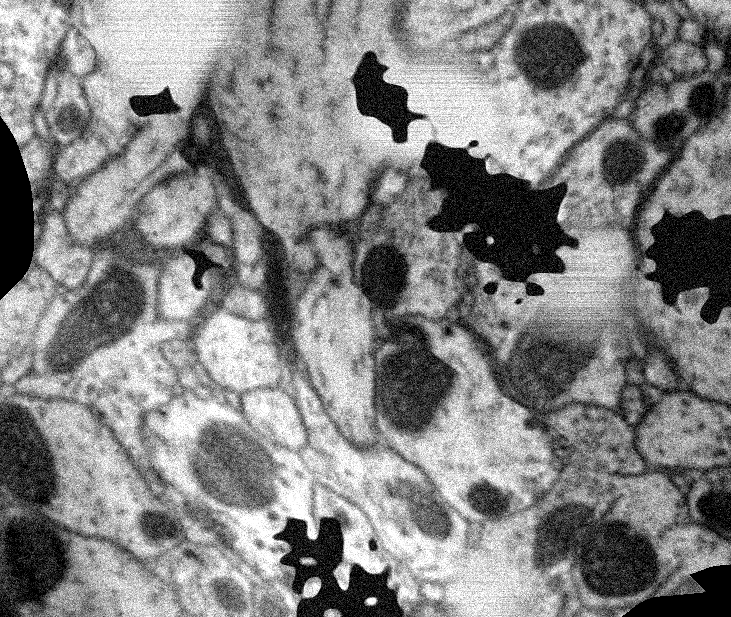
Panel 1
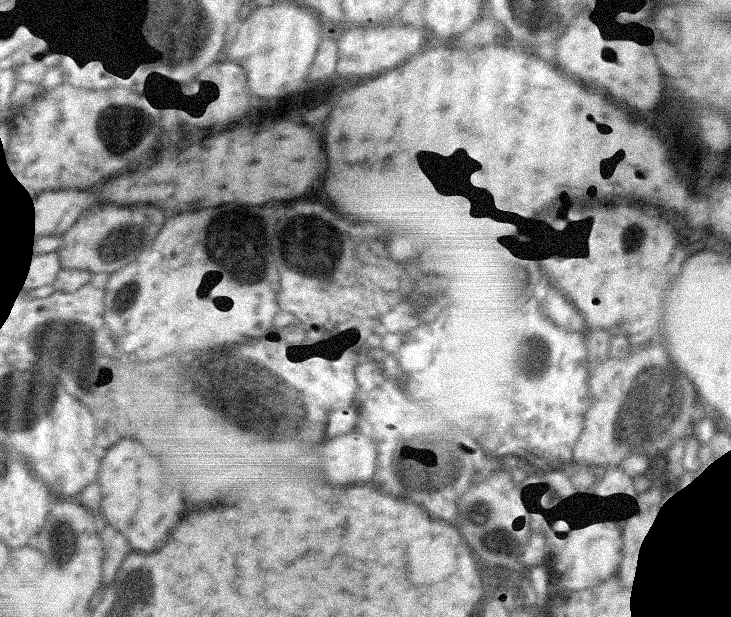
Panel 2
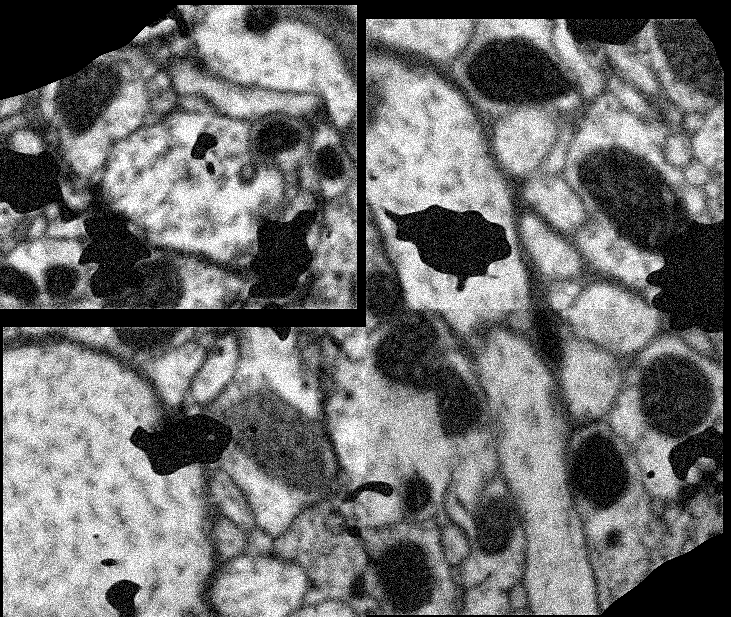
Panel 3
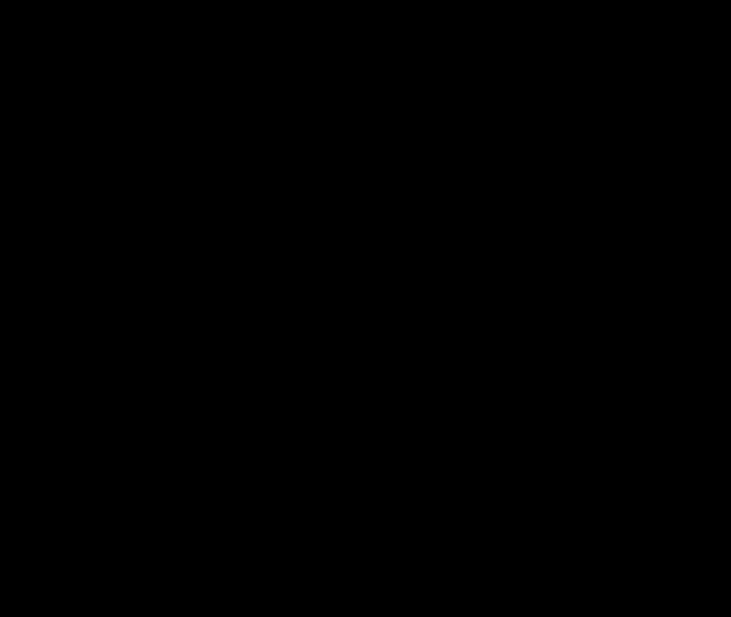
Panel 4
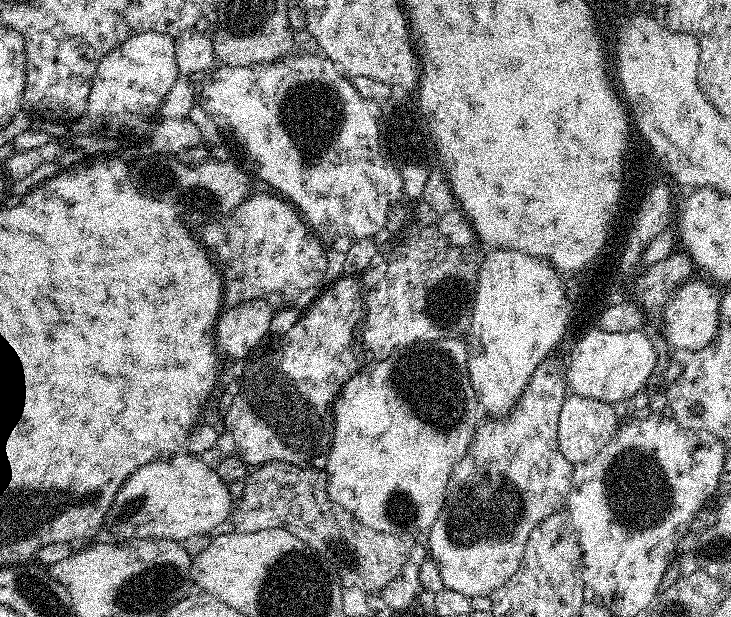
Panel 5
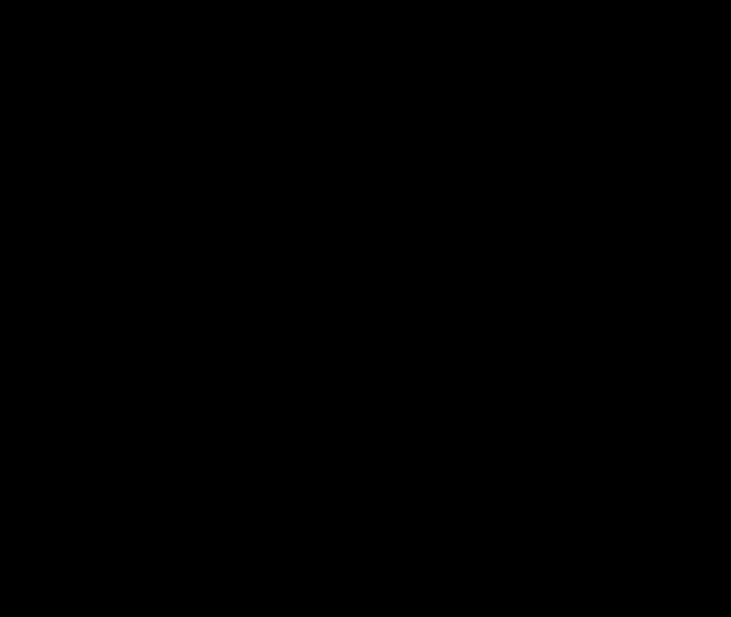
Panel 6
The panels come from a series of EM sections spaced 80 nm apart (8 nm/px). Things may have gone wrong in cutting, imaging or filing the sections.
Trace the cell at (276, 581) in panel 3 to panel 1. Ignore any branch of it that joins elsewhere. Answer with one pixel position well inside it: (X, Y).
(685, 432)

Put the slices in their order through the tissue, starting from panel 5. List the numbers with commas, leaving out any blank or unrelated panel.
5, 1, 2, 3

